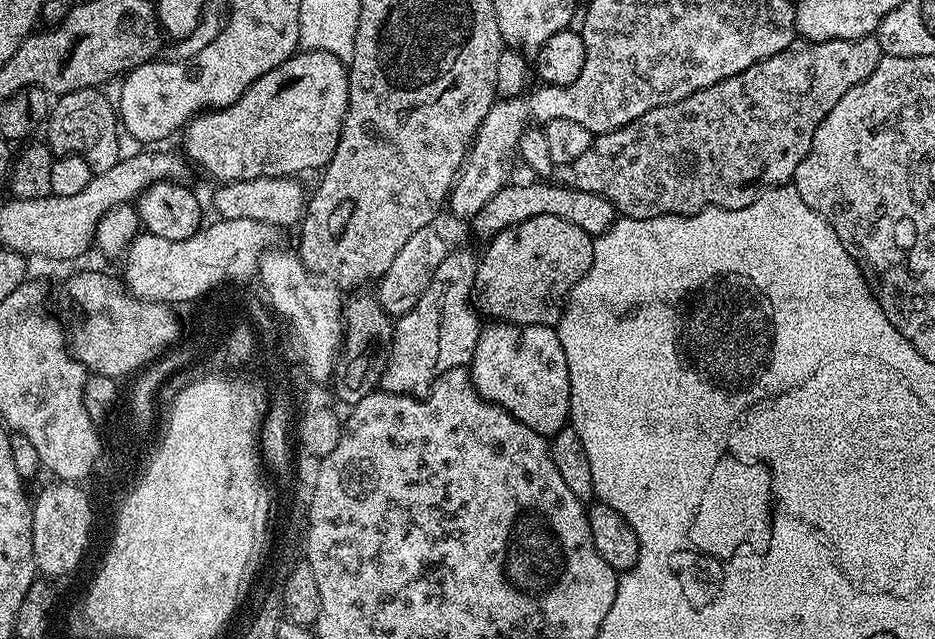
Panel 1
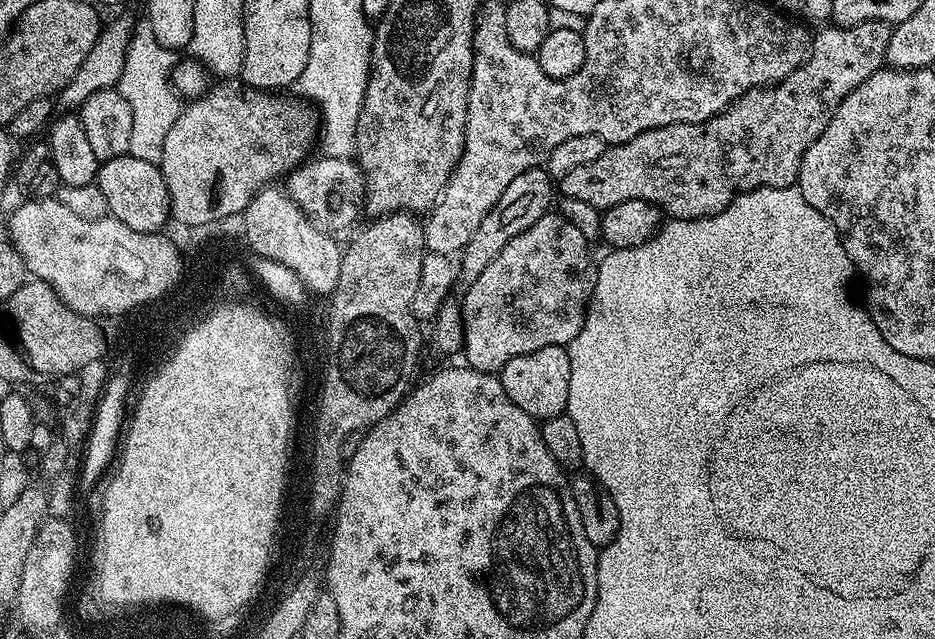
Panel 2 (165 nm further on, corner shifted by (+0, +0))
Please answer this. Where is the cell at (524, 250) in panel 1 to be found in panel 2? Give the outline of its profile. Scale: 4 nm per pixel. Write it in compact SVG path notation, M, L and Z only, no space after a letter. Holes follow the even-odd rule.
M549 214L538 218L530 230L522 230L518 238L510 238L502 246L502 254L478 274L476 281L467 285L462 311L464 314L464 346L467 367L478 372L499 373L500 369L522 354L542 350L542 346L567 346L580 332L584 324L584 313L592 299L594 263L588 253L588 240L576 224L571 224L564 216Z

